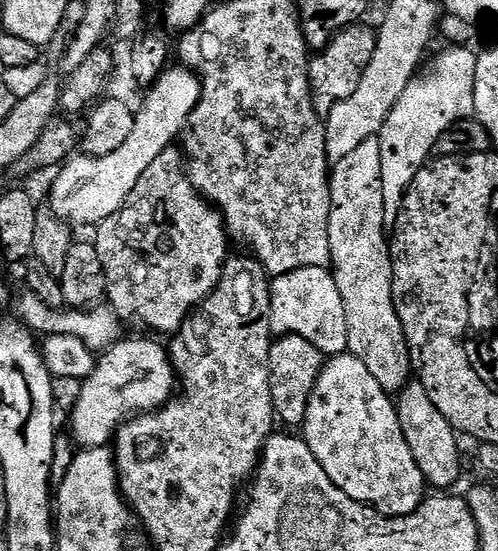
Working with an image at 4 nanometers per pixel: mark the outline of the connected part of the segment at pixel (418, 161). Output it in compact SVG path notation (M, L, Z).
M448 49L432 62L429 60L402 91L398 103L390 111L378 134L382 151L382 199L384 200L384 228L391 231L402 208L404 194L420 169L432 157L438 135L455 121L469 120L475 114L474 71L476 53L468 49Z

